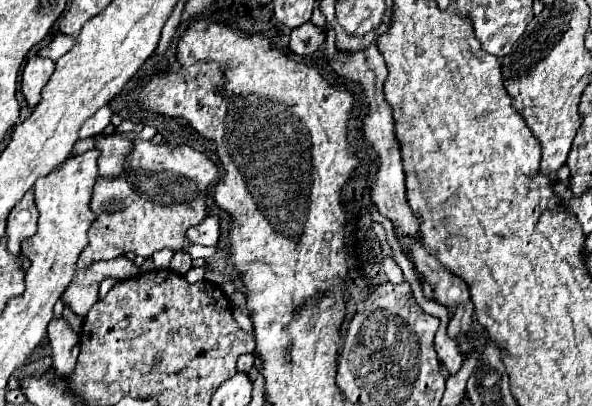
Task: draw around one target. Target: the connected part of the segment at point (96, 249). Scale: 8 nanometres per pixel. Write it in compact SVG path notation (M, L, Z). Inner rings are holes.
M135 140L133 144L135 150L129 156L129 168L119 178L99 178L95 184L91 196L91 210L97 216L89 228L89 246L81 252L77 268L85 268L97 260L111 260L127 252L135 252L143 258L153 256L153 252L161 248L183 252L187 246L191 246L189 240L185 240L185 232L209 216L205 206L205 194L209 186L219 180L219 166L213 164L207 154L197 152L185 144L151 144L145 140Z

